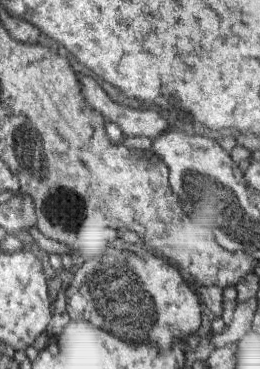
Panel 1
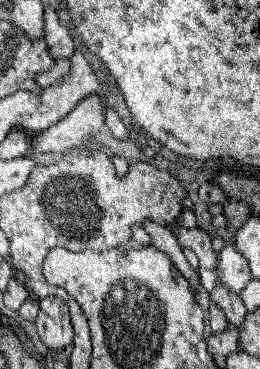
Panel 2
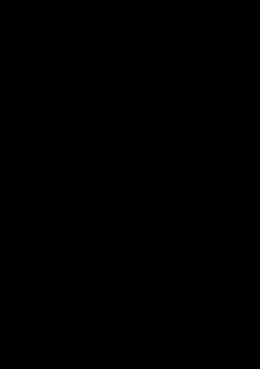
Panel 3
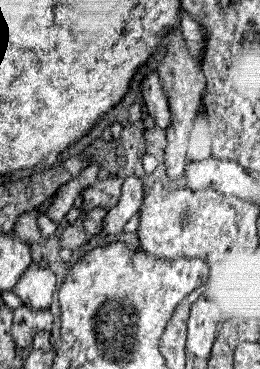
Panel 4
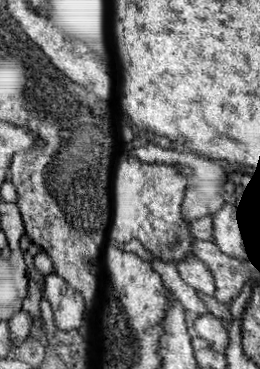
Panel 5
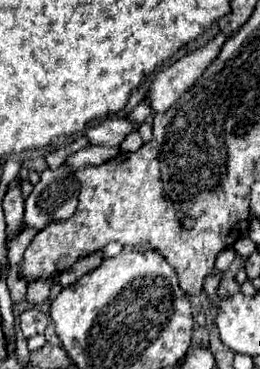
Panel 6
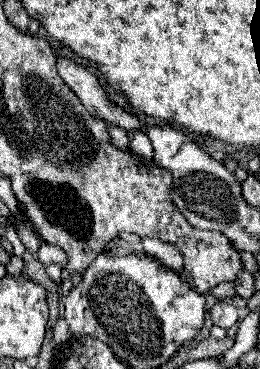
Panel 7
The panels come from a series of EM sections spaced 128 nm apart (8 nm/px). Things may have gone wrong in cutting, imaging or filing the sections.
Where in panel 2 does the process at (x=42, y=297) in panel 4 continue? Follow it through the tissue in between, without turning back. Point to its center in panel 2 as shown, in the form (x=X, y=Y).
(x=234, y=270)

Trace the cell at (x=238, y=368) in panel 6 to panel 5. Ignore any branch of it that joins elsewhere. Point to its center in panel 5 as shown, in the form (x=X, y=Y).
(x=12, y=366)

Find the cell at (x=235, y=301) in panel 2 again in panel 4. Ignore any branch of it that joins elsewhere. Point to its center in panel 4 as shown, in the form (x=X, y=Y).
(x=25, y=323)

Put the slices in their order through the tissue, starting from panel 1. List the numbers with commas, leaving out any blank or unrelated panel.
1, 7, 6, 5, 2, 4

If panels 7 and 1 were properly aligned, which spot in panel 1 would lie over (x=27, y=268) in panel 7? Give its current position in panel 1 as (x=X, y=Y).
(x=25, y=267)

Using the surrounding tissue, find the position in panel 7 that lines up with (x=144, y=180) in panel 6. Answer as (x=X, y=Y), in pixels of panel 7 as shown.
(x=118, y=181)

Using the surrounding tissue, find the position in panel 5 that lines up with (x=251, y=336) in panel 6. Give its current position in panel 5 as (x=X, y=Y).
(x=19, y=343)

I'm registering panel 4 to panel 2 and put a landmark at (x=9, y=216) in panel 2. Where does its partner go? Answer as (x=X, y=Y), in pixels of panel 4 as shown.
(x=244, y=220)

